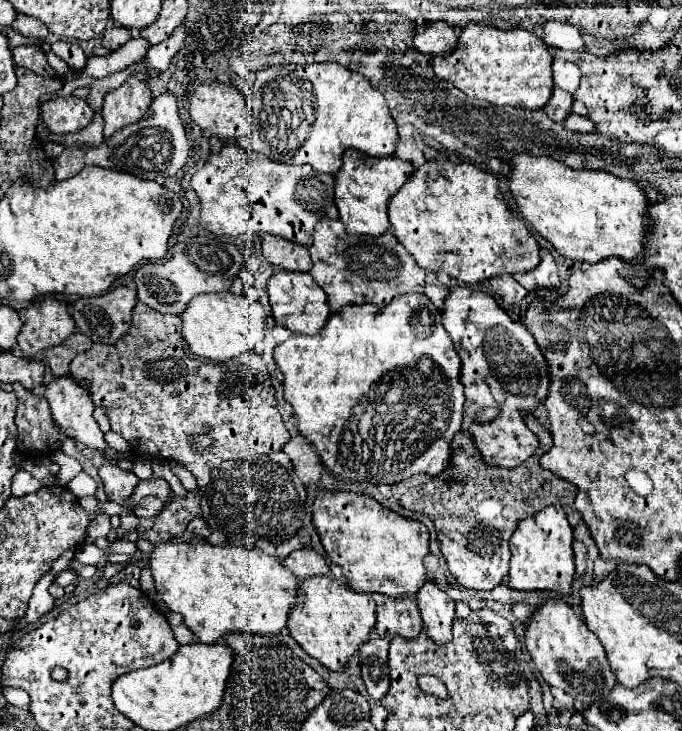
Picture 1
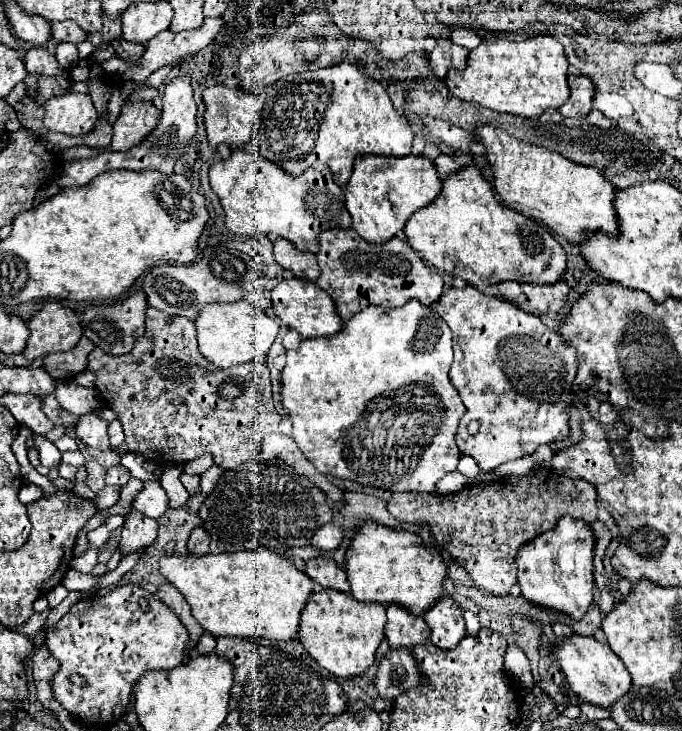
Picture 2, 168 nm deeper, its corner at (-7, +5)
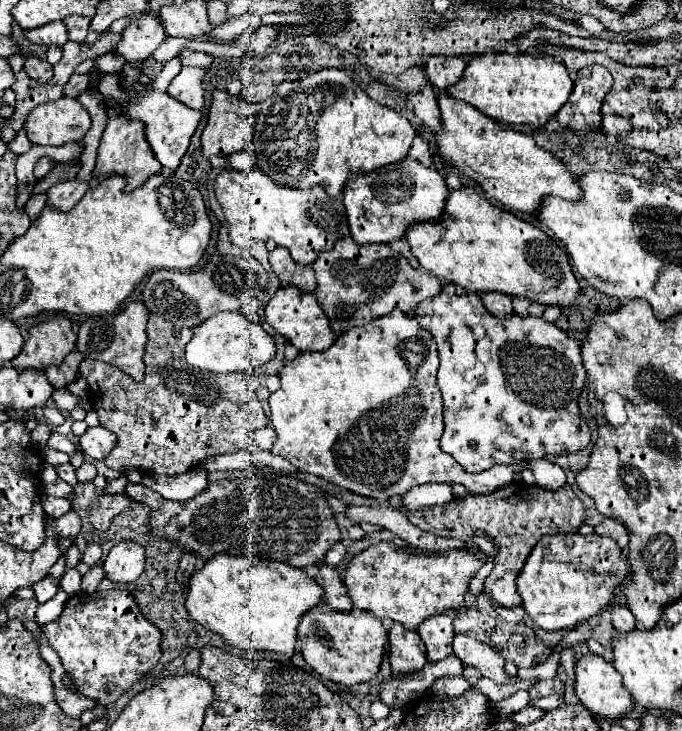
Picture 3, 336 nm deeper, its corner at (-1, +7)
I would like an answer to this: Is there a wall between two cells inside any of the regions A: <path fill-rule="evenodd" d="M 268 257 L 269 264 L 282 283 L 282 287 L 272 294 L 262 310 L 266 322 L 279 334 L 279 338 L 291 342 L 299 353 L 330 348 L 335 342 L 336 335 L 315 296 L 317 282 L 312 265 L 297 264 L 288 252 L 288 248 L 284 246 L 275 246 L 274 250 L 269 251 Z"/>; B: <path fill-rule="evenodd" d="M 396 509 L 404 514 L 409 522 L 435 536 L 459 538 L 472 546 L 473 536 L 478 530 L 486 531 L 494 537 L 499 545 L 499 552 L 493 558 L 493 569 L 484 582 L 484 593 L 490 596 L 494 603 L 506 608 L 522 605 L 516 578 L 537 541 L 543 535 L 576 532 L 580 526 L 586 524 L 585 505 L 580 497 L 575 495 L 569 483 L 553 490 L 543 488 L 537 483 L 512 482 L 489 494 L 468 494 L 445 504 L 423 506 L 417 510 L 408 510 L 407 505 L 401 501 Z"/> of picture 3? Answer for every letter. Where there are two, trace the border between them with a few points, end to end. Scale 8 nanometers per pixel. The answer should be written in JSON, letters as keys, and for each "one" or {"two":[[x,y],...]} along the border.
{"A":{"two":[[282,285],[292,284],[304,291],[313,292]]},"B":"one"}

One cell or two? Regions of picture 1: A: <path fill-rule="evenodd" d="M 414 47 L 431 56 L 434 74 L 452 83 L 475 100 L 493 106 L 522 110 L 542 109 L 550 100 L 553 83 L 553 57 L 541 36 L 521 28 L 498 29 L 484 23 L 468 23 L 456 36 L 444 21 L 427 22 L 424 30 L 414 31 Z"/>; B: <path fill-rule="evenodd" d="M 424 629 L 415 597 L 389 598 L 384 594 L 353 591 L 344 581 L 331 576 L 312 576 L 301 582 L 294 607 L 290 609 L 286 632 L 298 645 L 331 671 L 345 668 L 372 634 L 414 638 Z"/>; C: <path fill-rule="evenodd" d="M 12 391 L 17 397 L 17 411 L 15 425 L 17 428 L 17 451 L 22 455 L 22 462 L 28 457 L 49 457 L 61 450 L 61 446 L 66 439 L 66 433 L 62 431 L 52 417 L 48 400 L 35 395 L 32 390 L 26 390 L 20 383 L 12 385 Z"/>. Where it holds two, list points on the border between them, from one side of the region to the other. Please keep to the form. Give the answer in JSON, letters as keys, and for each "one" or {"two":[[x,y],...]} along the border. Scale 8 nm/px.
{"A":{"two":[[457,37],[456,45],[447,53],[434,53],[431,56]]},"B":{"two":[[371,594],[371,598],[376,605],[374,632]]},"C":"one"}

